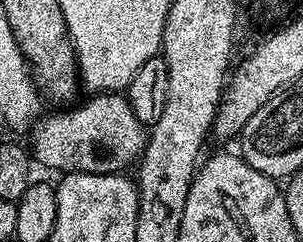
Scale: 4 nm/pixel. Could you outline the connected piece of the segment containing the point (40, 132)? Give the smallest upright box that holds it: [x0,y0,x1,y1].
[29,93,148,175]

